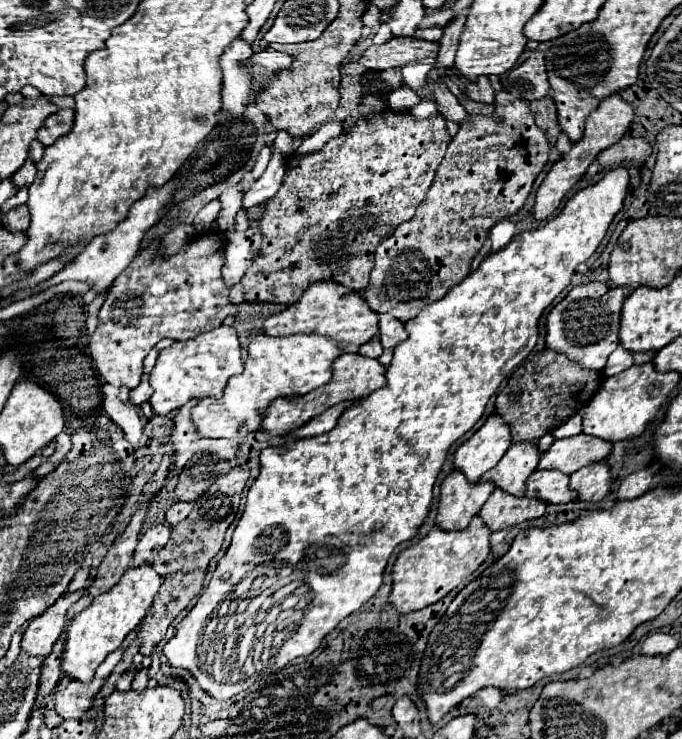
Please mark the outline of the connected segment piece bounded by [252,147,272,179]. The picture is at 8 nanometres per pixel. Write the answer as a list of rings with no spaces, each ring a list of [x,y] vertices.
[[[262,147],[260,149],[260,153],[258,153],[258,159],[256,159],[256,165],[254,165],[254,171],[252,171],[252,177],[254,179],[260,179],[262,177],[262,173],[266,171],[266,167],[268,167],[268,161],[270,161],[270,147]]]

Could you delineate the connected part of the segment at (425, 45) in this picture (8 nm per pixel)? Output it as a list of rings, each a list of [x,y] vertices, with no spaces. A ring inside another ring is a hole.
[[[392,37],[382,45],[372,45],[362,53],[360,65],[370,71],[382,71],[388,67],[406,67],[420,59],[436,57],[440,45],[436,41],[424,41],[416,37]]]

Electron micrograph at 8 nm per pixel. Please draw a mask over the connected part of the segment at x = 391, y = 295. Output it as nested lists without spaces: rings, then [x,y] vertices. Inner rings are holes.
[[[516,99],[516,103],[508,103],[504,111],[508,111],[508,119],[504,119],[504,123],[508,123],[508,127],[504,127],[504,131],[508,131],[508,147],[504,147],[500,159],[492,163],[492,179],[484,183],[484,191],[480,191],[472,203],[452,207],[452,211],[428,211],[428,207],[418,207],[408,223],[396,227],[394,235],[378,245],[370,285],[362,291],[372,311],[390,313],[402,323],[414,319],[422,307],[442,299],[470,273],[472,259],[480,251],[490,229],[522,209],[534,179],[548,163],[550,145],[544,131],[536,127],[528,103]]]

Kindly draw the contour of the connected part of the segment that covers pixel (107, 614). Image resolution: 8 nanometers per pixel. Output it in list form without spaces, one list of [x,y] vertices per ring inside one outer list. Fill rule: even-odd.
[[[138,567],[128,569],[124,573],[124,579],[112,591],[98,595],[92,603],[92,607],[84,609],[76,619],[72,619],[72,627],[68,627],[68,643],[64,649],[64,661],[62,661],[62,673],[74,681],[90,683],[98,665],[116,651],[124,637],[144,619],[148,607],[154,603],[154,597],[162,585],[162,577],[150,567]]]

